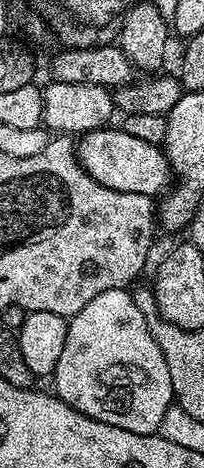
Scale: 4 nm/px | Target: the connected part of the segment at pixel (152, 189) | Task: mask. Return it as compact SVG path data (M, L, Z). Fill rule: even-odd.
M121 128L89 130L77 139L76 149L78 163L94 180L104 184L104 188L112 188L116 192L158 196L171 185L172 171L165 149L148 144L136 136L128 136L128 132Z

